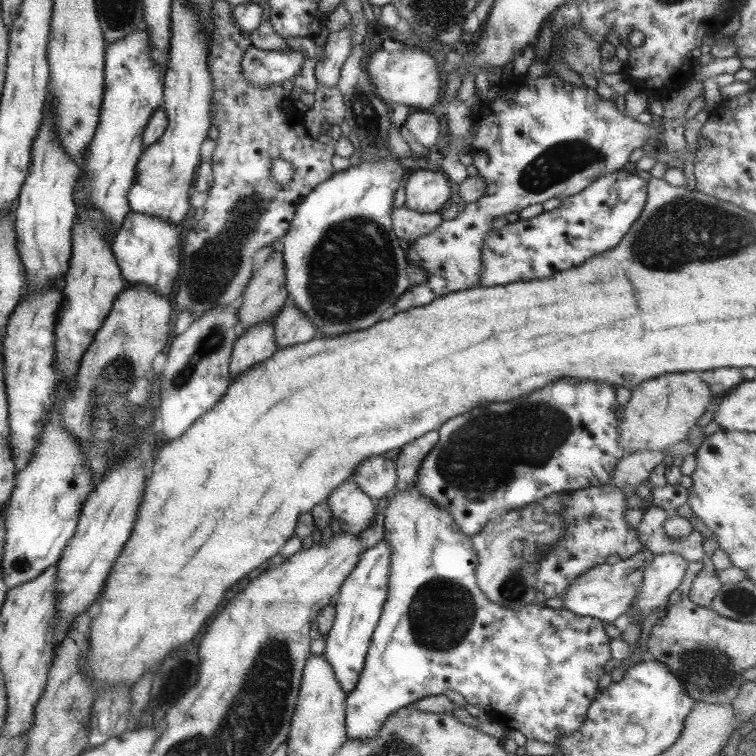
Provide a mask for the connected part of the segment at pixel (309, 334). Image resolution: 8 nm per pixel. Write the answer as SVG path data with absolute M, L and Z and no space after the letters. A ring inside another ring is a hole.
M287 302L273 320L273 332L279 349L309 342L317 334L317 328L313 326L313 322L307 320L303 312Z

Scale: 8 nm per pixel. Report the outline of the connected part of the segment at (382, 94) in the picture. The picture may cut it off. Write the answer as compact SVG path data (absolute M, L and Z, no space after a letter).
M409 42L402 50L396 52L385 52L377 50L367 63L366 72L375 86L375 94L389 108L395 106L407 106L413 110L429 110L437 98L442 95L444 82L441 74L437 71L436 61L430 54L423 54L423 50L415 48Z

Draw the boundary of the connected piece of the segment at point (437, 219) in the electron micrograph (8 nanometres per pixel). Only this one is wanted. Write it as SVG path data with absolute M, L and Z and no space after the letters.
M405 206L393 208L391 228L397 238L405 239L407 243L423 234L429 234L437 224L441 224L442 216L437 213L419 214L417 210L409 210Z

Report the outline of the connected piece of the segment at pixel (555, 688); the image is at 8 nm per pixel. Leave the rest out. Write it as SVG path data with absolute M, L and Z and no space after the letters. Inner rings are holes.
M409 486L407 490L392 490L392 493L390 495L386 496L387 498L387 504L385 504L385 508L383 508L383 541L387 541L387 545L389 545L389 570L388 570L388 588L387 588L387 594L385 598L385 602L382 604L382 610L381 610L381 616L379 616L377 624L375 625L375 628L371 634L371 638L369 640L369 646L367 648L367 652L365 654L364 658L364 666L362 667L361 673L358 675L357 682L355 683L355 686L353 687L353 690L350 690L345 697L345 714L344 714L344 722L345 722L345 732L346 732L346 738L349 740L365 740L365 738L371 738L373 734L377 734L377 730L381 728L381 722L385 720L389 716L389 714L393 714L393 712L397 712L400 708L403 708L405 706L413 706L413 708L417 708L417 710L423 710L423 711L431 711L433 713L442 713L445 715L448 715L449 712L452 712L454 709L453 704L451 704L451 701L443 694L446 690L453 690L455 692L458 692L461 694L463 699L465 699L465 702L467 704L471 704L471 706L476 706L477 708L480 708L483 710L483 712L488 716L488 718L492 722L496 722L501 727L504 727L505 729L513 729L517 730L517 732L521 732L523 736L525 736L526 739L531 740L539 740L541 742L547 742L547 744L554 744L555 741L557 741L558 738L565 737L573 731L577 730L581 724L583 724L583 721L585 721L585 713L587 712L587 707L589 707L589 703L593 701L594 696L596 696L597 692L597 680L599 680L599 677L604 674L604 666L607 660L609 660L610 656L610 638L605 634L604 629L604 622L597 620L596 618L591 618L587 616L577 616L576 614L573 614L573 612L569 612L565 609L554 609L547 606L540 606L536 602L533 602L531 604L528 604L527 606L524 606L523 608L517 608L517 610L509 610L509 608L505 608L501 605L497 606L495 602L489 602L487 598L485 598L485 594L477 588L477 580L475 580L475 567L478 565L478 558L477 554L475 554L475 550L473 550L473 546L471 542L469 542L469 538L466 535L463 535L459 528L456 526L456 523L453 522L451 519L451 514L447 514L441 506L437 506L437 504L433 504L429 498L425 498L425 496L421 496L419 494L419 490L415 488L415 486Z

